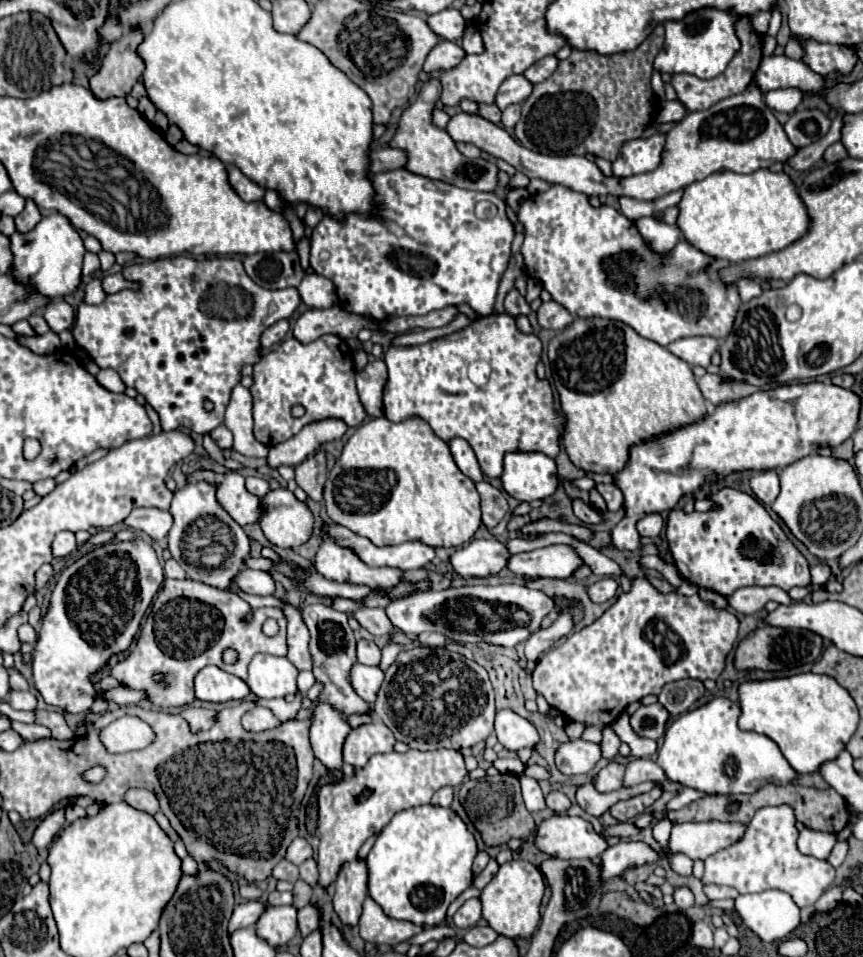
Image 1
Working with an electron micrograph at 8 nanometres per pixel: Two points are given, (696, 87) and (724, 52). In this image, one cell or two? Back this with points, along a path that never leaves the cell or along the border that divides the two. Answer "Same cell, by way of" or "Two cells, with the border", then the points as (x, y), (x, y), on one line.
Two cells, with the border (672, 75), (688, 73), (698, 78), (710, 79), (723, 74), (732, 58), (736, 55), (736, 52), (741, 48), (740, 38), (736, 34), (736, 27)

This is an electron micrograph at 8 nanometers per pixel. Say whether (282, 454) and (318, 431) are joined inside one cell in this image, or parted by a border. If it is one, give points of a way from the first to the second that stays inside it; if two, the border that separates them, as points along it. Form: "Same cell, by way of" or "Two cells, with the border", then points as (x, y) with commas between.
Same cell, by way of (292, 458), (309, 436)

